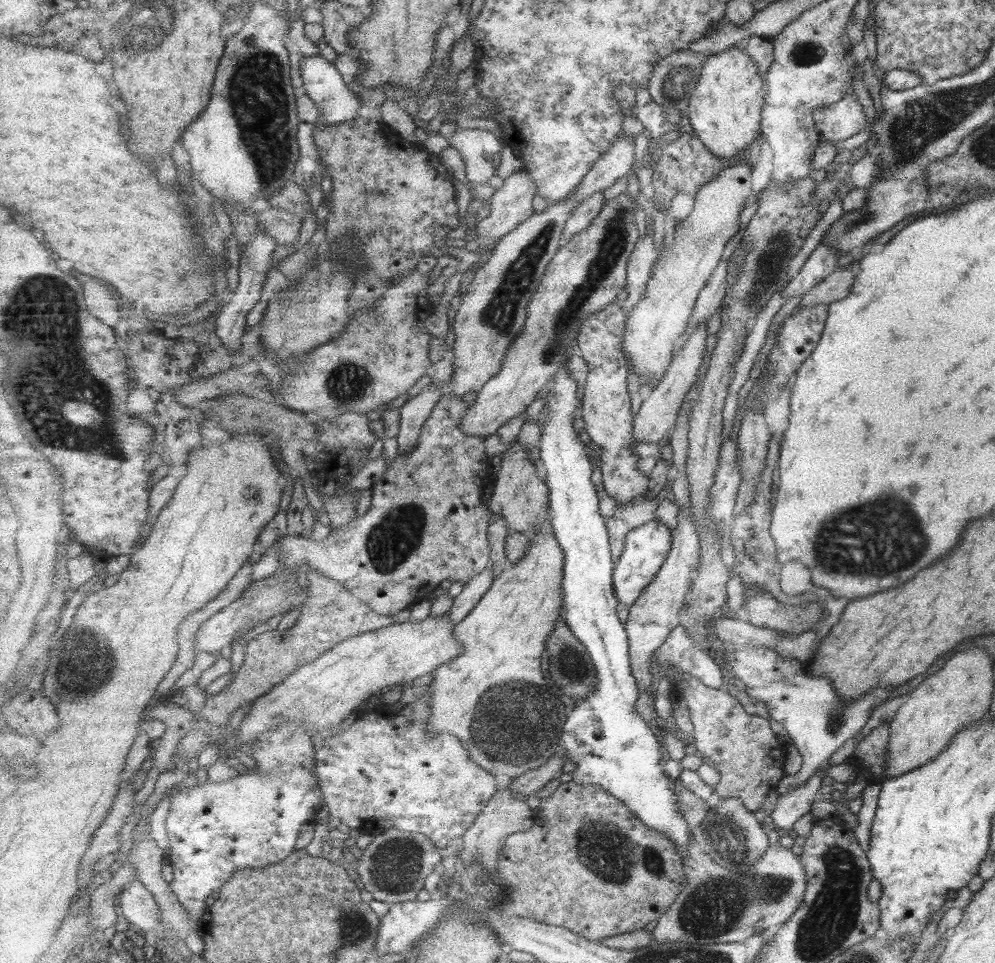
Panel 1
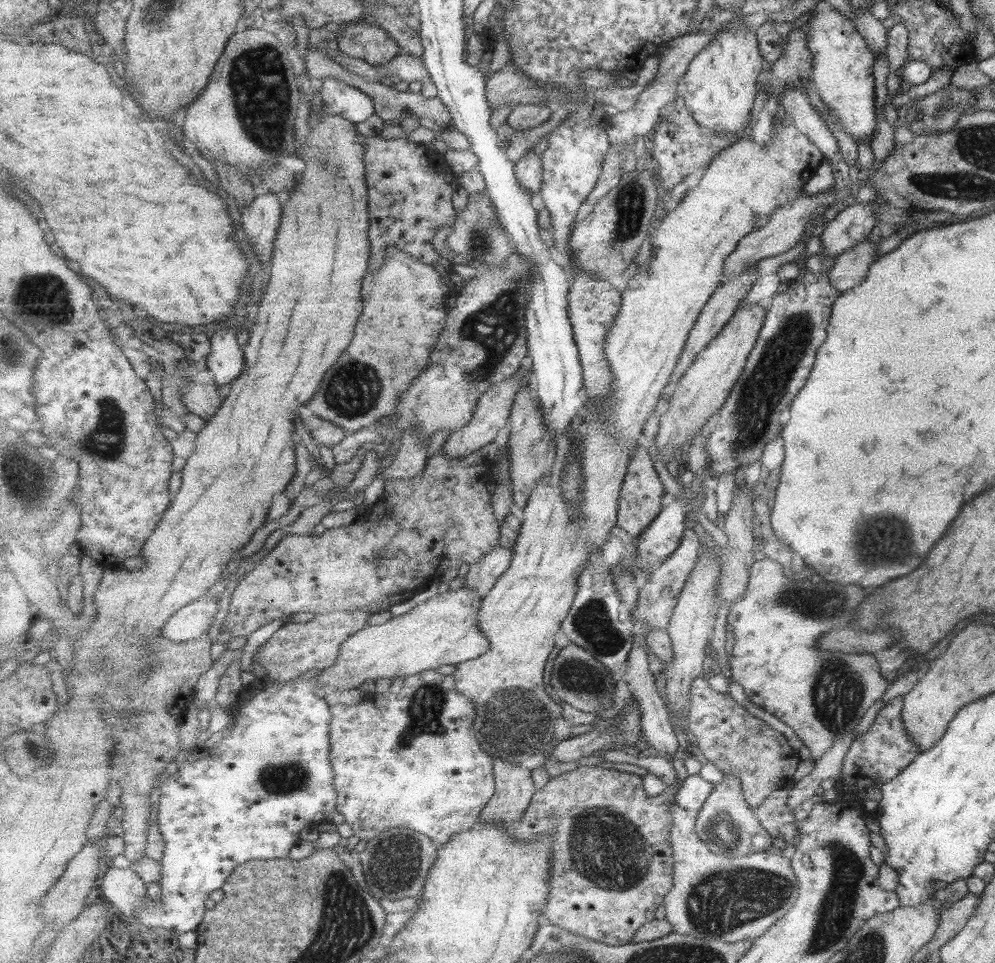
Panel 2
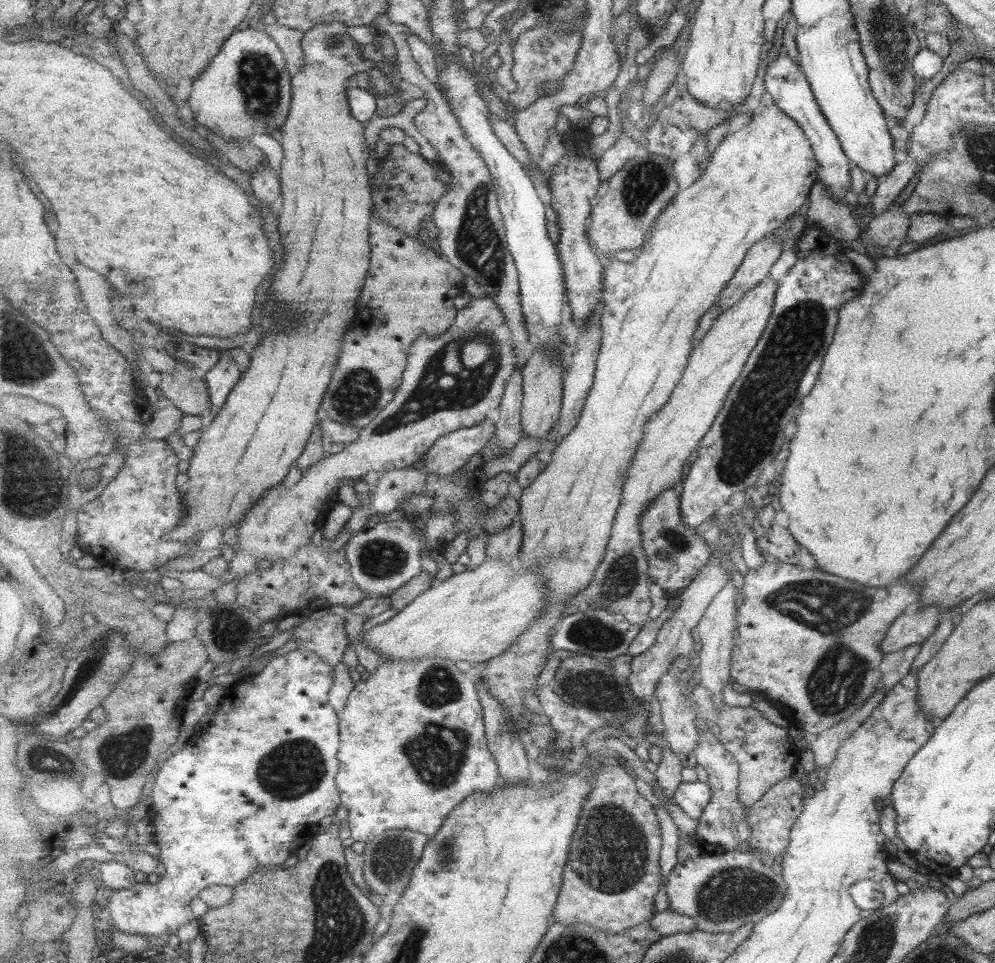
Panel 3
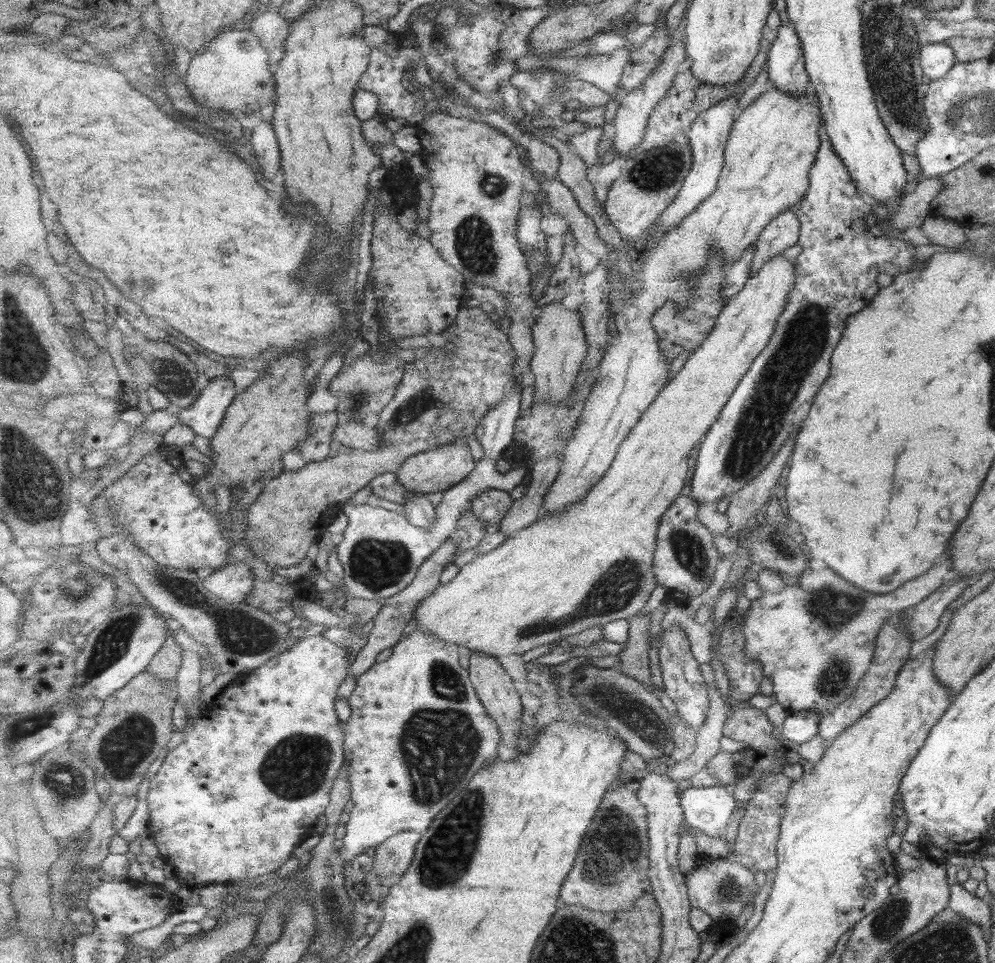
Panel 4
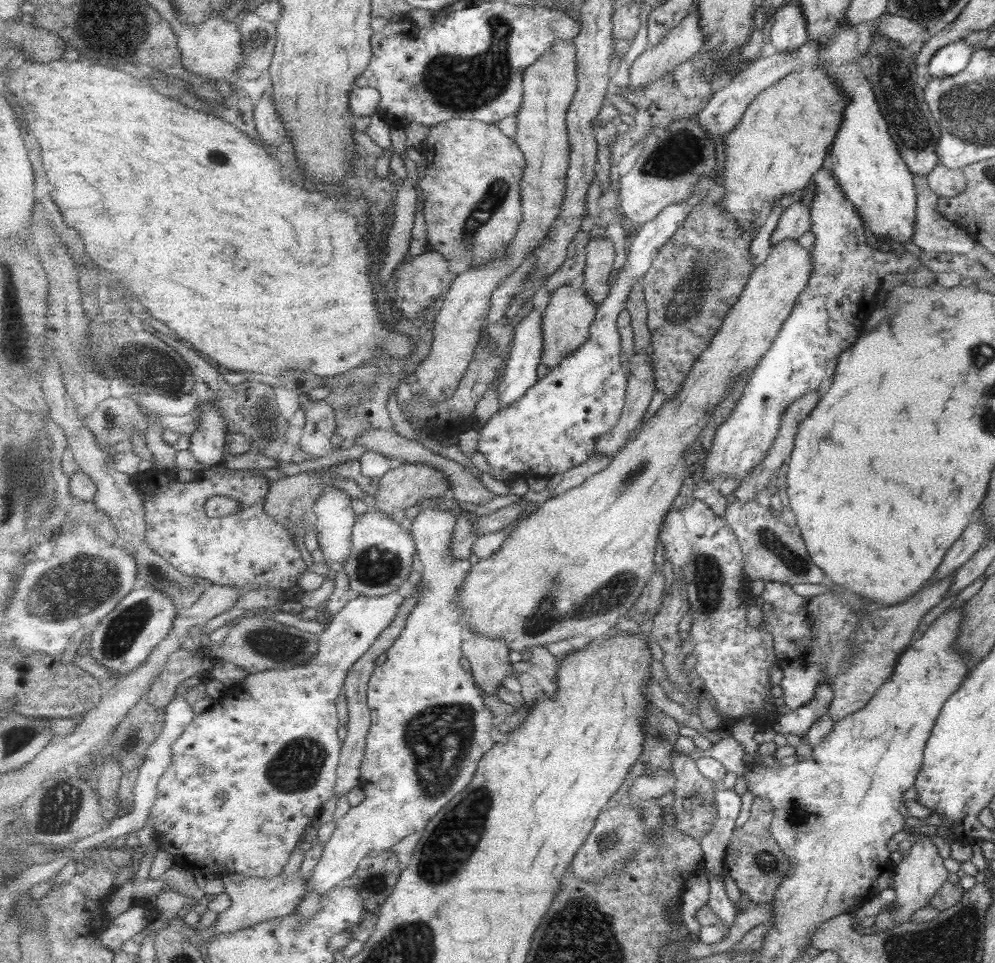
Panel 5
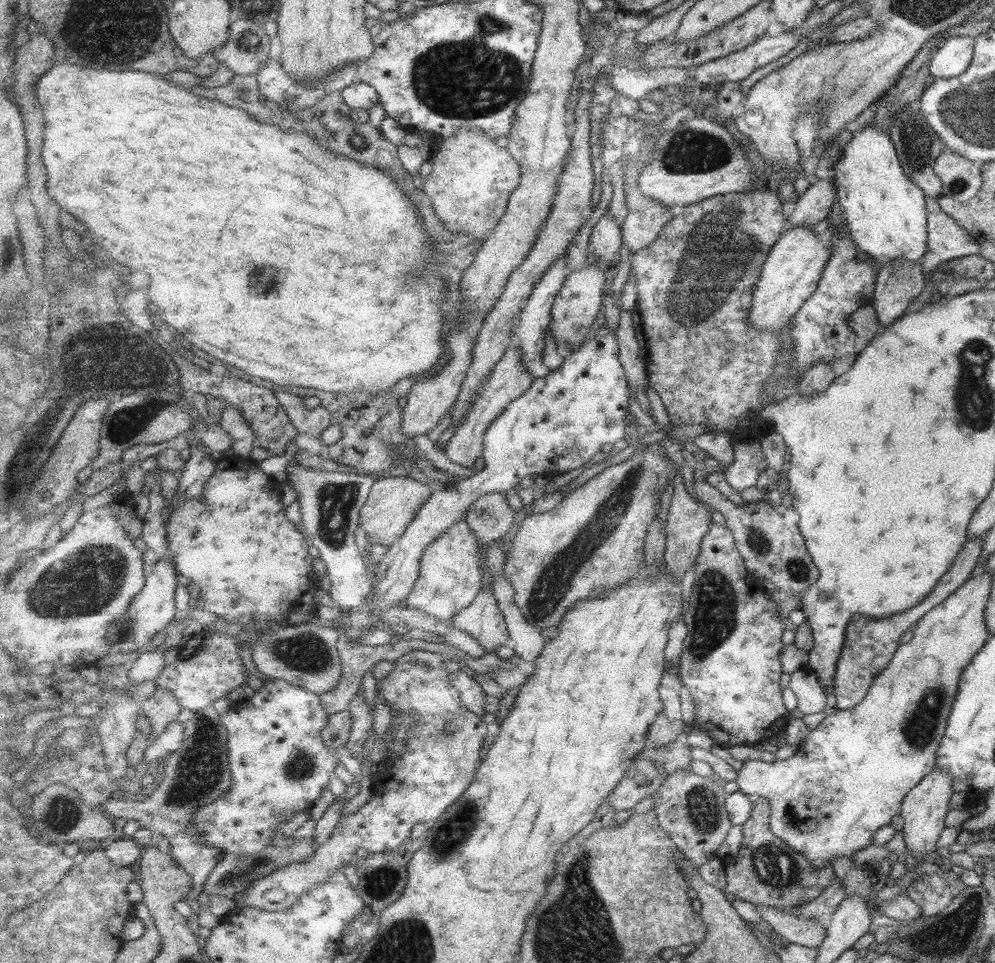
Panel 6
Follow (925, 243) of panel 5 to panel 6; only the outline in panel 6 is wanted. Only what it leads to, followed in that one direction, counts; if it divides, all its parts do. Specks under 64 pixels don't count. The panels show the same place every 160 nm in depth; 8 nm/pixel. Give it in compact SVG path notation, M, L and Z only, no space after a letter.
M924 197L926 212L926 251L921 256L922 279L925 284L941 262L958 259L961 256L978 254L979 245L973 237L963 230L950 216L947 216L938 204L929 197Z

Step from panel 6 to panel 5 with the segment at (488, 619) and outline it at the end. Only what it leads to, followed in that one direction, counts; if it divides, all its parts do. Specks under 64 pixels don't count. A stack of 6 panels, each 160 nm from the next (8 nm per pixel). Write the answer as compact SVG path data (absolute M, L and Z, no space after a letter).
M465 628L465 641L462 644L464 656L470 662L470 670L476 684L487 694L497 694L503 680L515 675L509 661L509 645L498 636L485 636L472 628Z

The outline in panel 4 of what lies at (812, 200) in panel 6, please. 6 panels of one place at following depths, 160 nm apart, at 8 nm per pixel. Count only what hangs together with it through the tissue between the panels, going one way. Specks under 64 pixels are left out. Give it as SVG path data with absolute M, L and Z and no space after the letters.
M782 212L776 216L763 230L754 246L756 252L752 258L752 273L749 278L761 271L763 265L774 256L782 254L785 248L796 244L799 221L794 212Z

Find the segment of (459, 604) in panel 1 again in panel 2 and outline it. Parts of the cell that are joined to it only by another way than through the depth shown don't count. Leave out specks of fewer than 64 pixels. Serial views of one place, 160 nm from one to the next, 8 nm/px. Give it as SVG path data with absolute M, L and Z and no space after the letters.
M496 546L487 554L483 561L469 568L465 575L464 585L472 588L481 596L487 596L489 591L498 582L499 577L506 573L514 560L514 549Z

